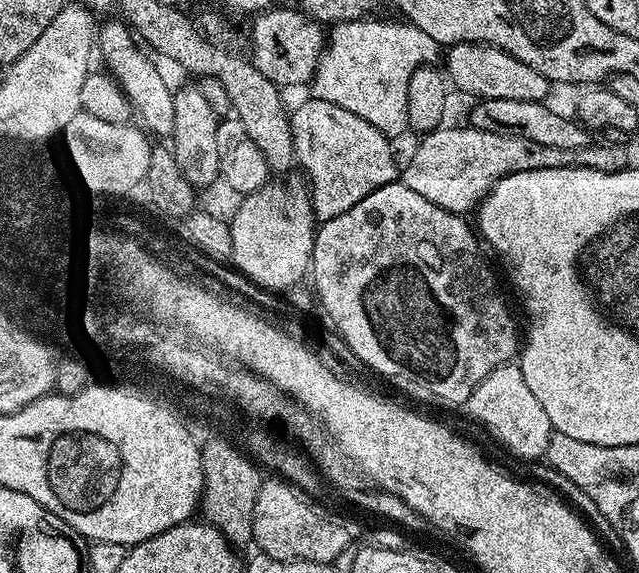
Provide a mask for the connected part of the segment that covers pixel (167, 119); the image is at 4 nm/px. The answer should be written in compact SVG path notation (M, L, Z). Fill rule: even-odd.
M120 18L117 19L103 24L102 27L100 24L95 35L96 50L99 55L105 58L106 65L104 64L104 66L124 91L125 96L128 97L129 104L132 105L134 112L138 116L141 114L142 121L140 120L140 122L143 124L144 130L154 136L156 136L155 134L165 135L165 137L172 136L173 126L175 125L173 91L171 87L165 84L164 77L157 72L156 65L144 55L146 52L140 46L137 48L133 44L135 35L129 24Z

